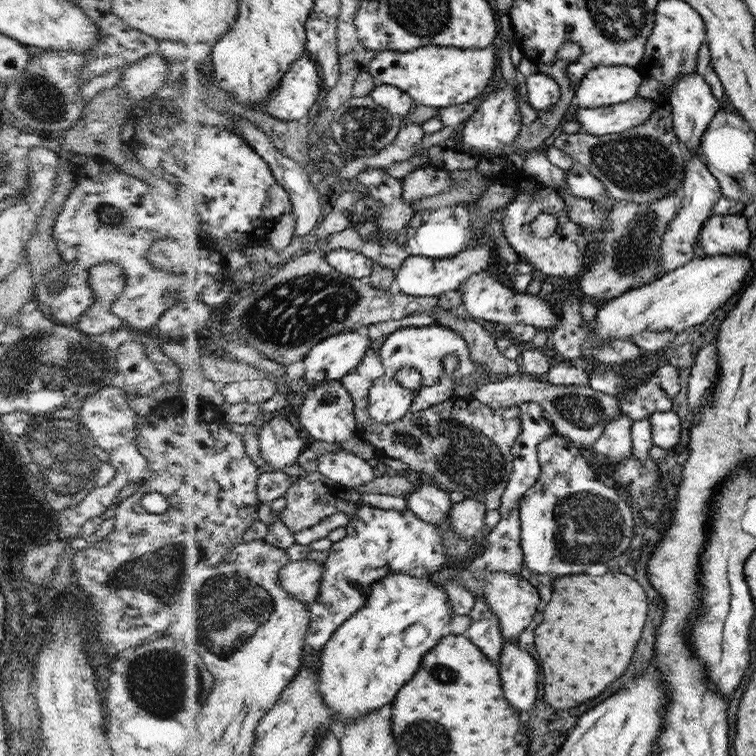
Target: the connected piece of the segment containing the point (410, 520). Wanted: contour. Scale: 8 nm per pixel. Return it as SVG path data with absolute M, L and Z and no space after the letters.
M362 504L346 528L347 536L334 546L324 562L322 593L309 605L311 626L306 638L316 654L325 649L340 627L369 604L374 584L396 572L431 580L444 562L442 525L422 520L410 509L401 512Z

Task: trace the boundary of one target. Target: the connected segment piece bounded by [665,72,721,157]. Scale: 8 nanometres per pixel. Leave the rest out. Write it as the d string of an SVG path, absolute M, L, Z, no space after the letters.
M692 72L688 76L682 76L676 80L676 84L666 92L665 97L668 99L670 106L673 108L673 132L677 140L684 144L688 152L700 157L699 149L701 139L703 138L709 122L714 118L716 111L721 108L717 96L714 96L709 82L698 72Z

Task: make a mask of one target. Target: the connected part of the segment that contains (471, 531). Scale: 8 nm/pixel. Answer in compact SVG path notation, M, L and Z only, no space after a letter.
M465 498L453 504L448 523L452 531L458 533L460 538L480 537L487 529L485 526L486 504L482 501Z

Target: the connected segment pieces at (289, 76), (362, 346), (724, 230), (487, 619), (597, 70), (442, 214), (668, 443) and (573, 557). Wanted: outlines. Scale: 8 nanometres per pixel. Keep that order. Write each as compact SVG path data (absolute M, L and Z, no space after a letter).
M302 55L284 75L282 85L278 85L270 99L262 103L262 111L282 120L307 120L324 89L322 79L314 56Z
M364 330L344 332L324 340L303 360L304 377L313 385L343 380L361 366L372 342L373 339Z
M711 214L698 239L705 256L742 255L750 246L748 222L743 214Z
M484 596L475 597L474 607L467 615L471 622L465 636L497 666L506 641L502 637L498 620L485 602Z
M594 67L574 88L574 107L598 108L625 103L638 94L643 79L635 67Z
M444 206L434 212L418 212L406 230L405 242L412 255L427 256L433 259L450 258L466 250L468 242L474 240L470 215L463 206Z
M656 412L647 418L651 422L653 444L670 450L678 444L682 421L674 412Z
M558 434L548 436L544 442L540 442L537 446L537 457L540 462L540 477L536 480L536 483L532 485L520 499L520 522L521 522L521 540L523 550L524 564L530 570L538 574L548 574L554 572L554 574L576 574L576 572L582 572L588 564L606 564L610 558L622 554L624 550L630 547L634 536L634 518L632 511L629 510L628 504L622 500L622 497L616 493L614 488L610 488L604 484L601 479L601 475L592 466L588 465L588 462L582 457L578 448L570 446L570 442L565 437Z

